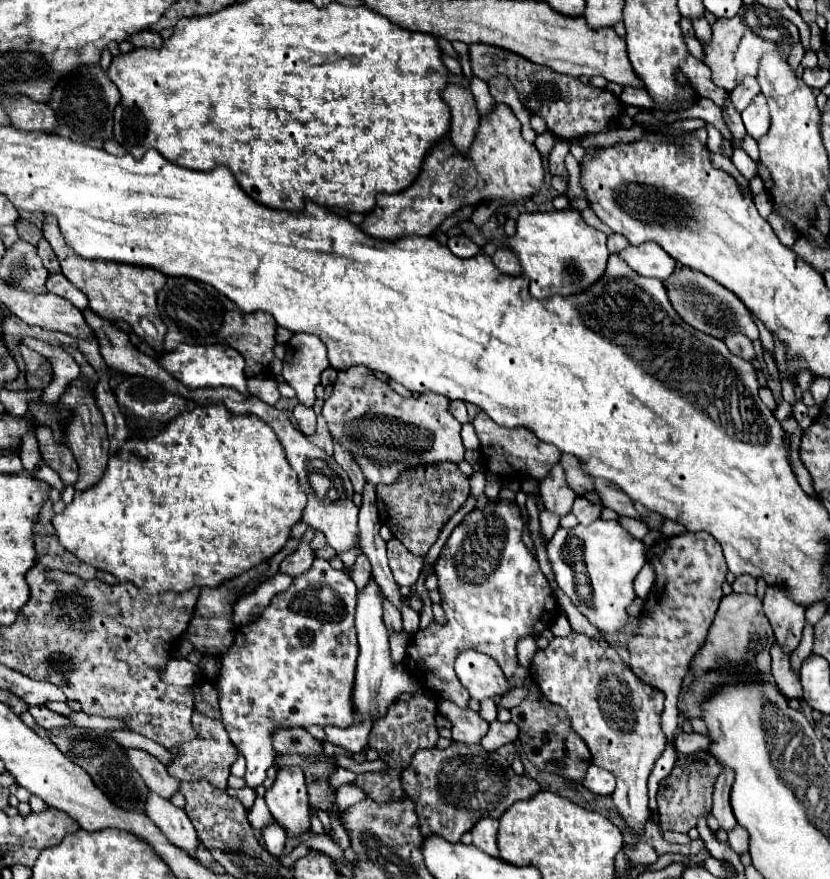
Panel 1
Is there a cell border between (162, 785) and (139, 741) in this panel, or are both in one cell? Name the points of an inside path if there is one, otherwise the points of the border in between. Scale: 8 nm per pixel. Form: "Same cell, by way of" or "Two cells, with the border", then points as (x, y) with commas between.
Two cells, with the border (120, 746), (129, 747), (130, 749), (143, 749), (143, 751), (147, 751), (154, 757), (157, 757), (166, 767)

